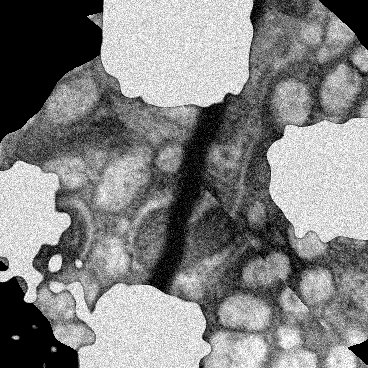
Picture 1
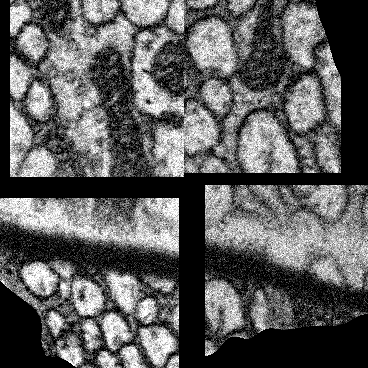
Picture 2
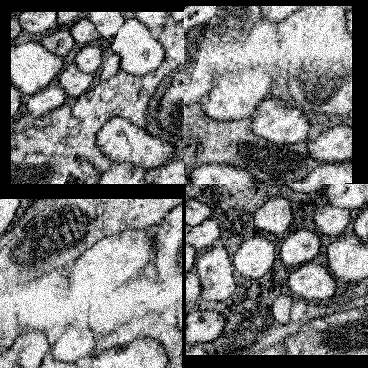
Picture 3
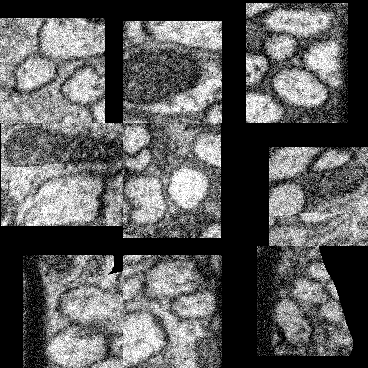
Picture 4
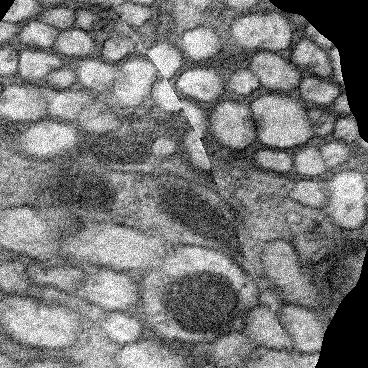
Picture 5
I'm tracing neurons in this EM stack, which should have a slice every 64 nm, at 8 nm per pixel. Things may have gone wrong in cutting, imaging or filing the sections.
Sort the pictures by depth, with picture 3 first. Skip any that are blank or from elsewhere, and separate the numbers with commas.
3, 5, 1, 4, 2

